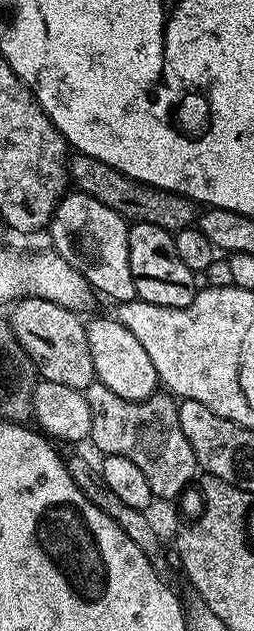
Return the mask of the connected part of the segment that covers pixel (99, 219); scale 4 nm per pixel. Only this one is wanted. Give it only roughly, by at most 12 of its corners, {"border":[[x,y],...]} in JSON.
{"border":[[73,190],[50,247],[117,304],[136,298],[129,220]]}

